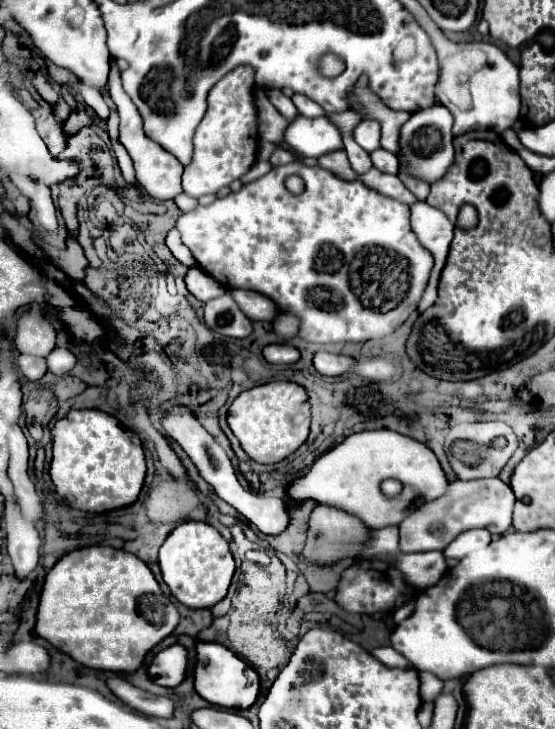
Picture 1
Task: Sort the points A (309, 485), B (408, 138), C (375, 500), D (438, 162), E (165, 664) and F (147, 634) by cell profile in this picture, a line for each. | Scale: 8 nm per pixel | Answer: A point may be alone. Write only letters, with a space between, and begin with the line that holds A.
A C
B D
E
F

